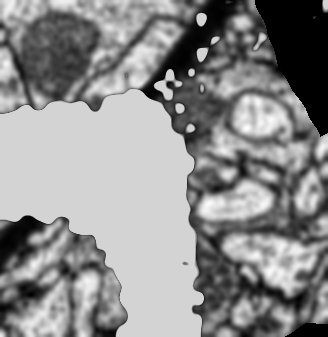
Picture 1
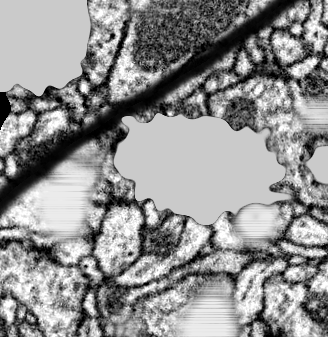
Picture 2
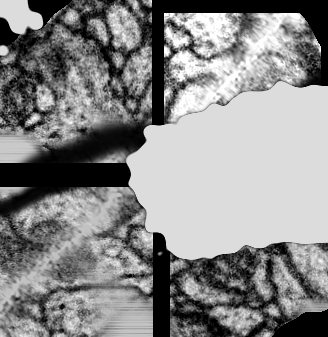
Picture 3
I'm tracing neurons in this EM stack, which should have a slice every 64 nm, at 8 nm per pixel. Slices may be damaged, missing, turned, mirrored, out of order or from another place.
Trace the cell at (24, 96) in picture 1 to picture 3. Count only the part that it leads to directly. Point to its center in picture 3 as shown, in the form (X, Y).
(84, 311)

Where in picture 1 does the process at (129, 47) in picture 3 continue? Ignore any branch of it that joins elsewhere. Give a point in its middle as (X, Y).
(252, 201)

